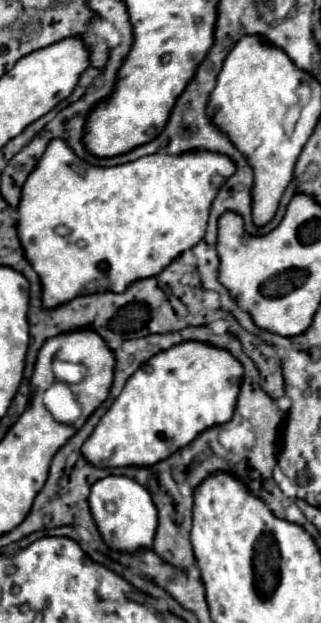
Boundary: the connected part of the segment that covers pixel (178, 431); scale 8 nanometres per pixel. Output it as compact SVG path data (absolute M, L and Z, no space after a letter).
M183 341L157 353L129 377L121 395L83 443L81 453L95 467L151 467L189 445L205 429L227 423L241 379L243 367L225 349Z

